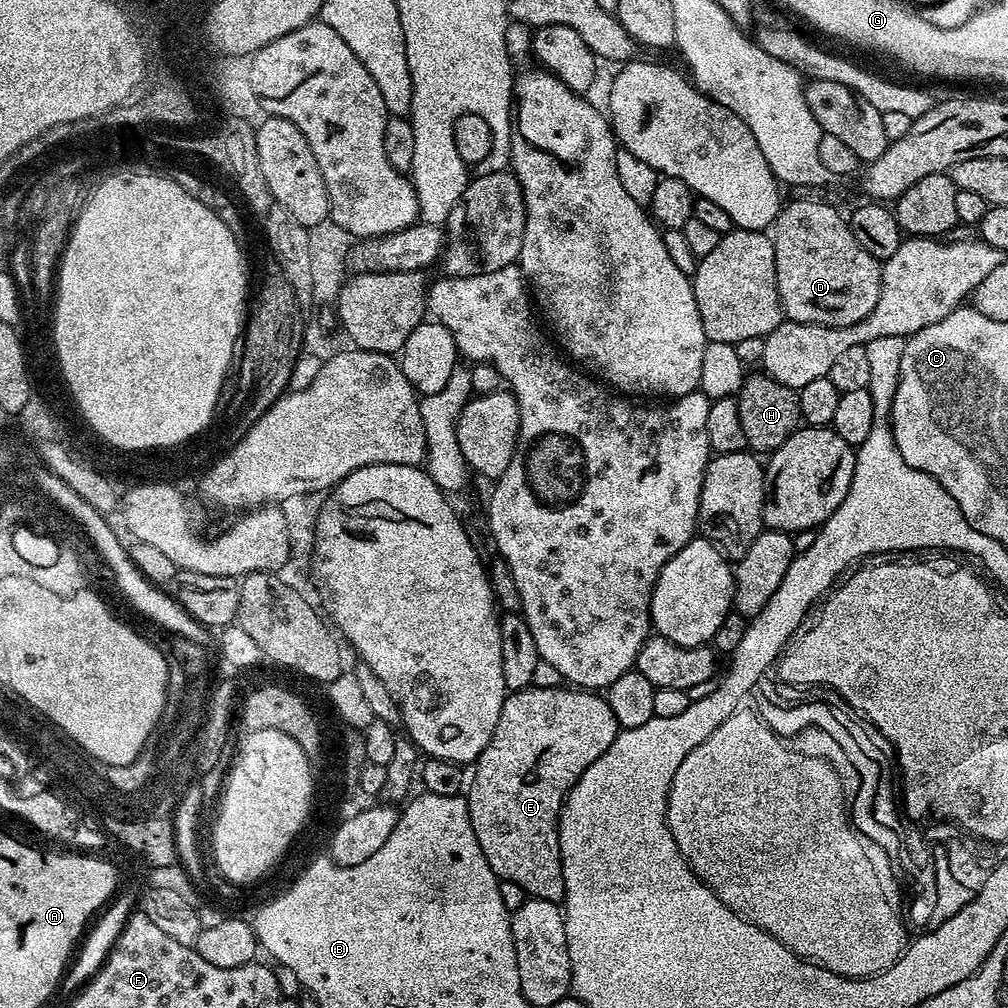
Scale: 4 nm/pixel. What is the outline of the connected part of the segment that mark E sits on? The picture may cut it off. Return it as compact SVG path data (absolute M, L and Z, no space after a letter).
M529 686L520 691L509 691L504 697L502 714L498 718L498 726L494 726L494 734L482 750L474 765L474 771L471 773L470 783L466 788L466 799L468 809L470 810L470 826L474 826L474 835L478 837L478 846L482 846L482 854L486 854L486 862L490 862L490 870L500 880L509 880L518 882L522 890L529 897L546 899L548 902L560 904L564 899L564 879L562 878L562 862L560 861L560 812L564 808L564 799L568 796L568 791L582 778L586 766L590 762L598 762L606 750L614 742L616 733L621 731L619 722L614 718L614 710L610 710L607 699L603 695L597 694L592 690L581 690L575 686L561 686L559 688L537 688Z

